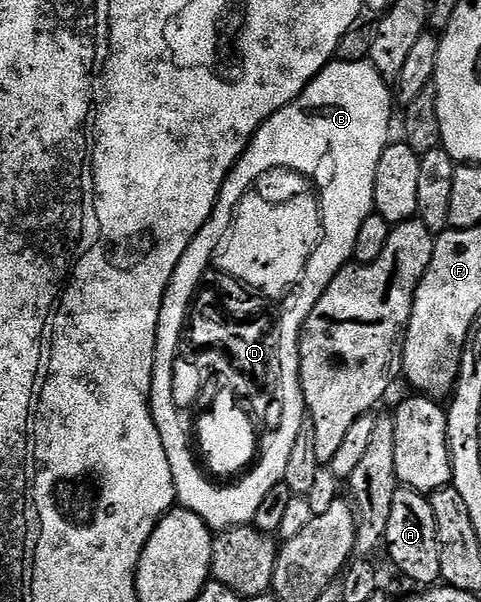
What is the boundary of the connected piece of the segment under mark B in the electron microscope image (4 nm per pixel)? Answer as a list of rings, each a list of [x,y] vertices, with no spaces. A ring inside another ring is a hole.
[[[331,60],[329,64],[327,64],[322,71],[318,75],[315,76],[307,84],[306,87],[300,92],[300,96],[296,96],[292,99],[290,103],[287,104],[284,108],[280,108],[280,112],[276,112],[275,114],[270,117],[267,122],[264,122],[262,126],[256,131],[254,134],[254,139],[251,140],[250,146],[247,150],[242,153],[240,156],[240,160],[233,166],[230,170],[230,174],[226,177],[226,182],[222,185],[222,191],[220,192],[220,196],[218,197],[218,203],[214,205],[214,211],[212,212],[212,216],[207,220],[204,224],[204,228],[200,228],[200,232],[197,236],[194,237],[192,240],[192,244],[188,244],[188,252],[184,252],[184,256],[180,260],[180,264],[176,264],[176,272],[172,276],[172,280],[168,284],[168,288],[166,289],[166,295],[164,296],[164,300],[162,301],[162,307],[160,308],[160,324],[158,325],[158,343],[156,344],[156,352],[154,353],[154,383],[152,384],[152,388],[150,389],[150,410],[154,414],[154,423],[156,424],[156,428],[160,432],[160,440],[164,440],[164,452],[168,456],[168,464],[172,468],[172,480],[174,481],[174,497],[176,499],[177,505],[181,507],[183,510],[191,510],[192,512],[196,512],[196,516],[200,516],[200,520],[204,520],[207,524],[210,525],[211,531],[214,532],[221,532],[224,530],[231,530],[234,526],[245,526],[247,524],[253,523],[254,517],[256,516],[256,512],[259,511],[260,504],[264,501],[264,496],[271,491],[272,488],[275,488],[276,484],[282,481],[282,477],[284,476],[284,468],[288,468],[288,459],[292,457],[292,447],[296,445],[296,436],[300,436],[300,428],[302,427],[303,422],[307,421],[308,415],[306,412],[306,401],[304,400],[304,396],[302,395],[302,385],[300,384],[300,356],[298,355],[298,341],[300,340],[300,336],[302,335],[302,325],[308,320],[308,316],[312,312],[312,308],[316,308],[316,304],[320,300],[320,296],[326,291],[328,288],[328,284],[332,284],[332,280],[337,276],[339,272],[341,272],[345,266],[353,259],[354,257],[354,249],[356,248],[356,236],[360,233],[360,224],[364,224],[364,220],[368,220],[368,216],[374,213],[374,189],[376,188],[376,164],[380,164],[380,156],[384,152],[384,148],[386,145],[391,141],[392,135],[390,135],[390,102],[392,106],[392,90],[388,87],[387,79],[382,78],[380,76],[380,72],[376,72],[376,68],[369,60],[365,62],[339,62],[337,60]],[[204,262],[218,262],[222,268],[226,268],[226,270],[230,270],[230,272],[234,272],[236,276],[240,276],[240,278],[244,278],[244,280],[248,280],[250,284],[254,284],[254,286],[258,286],[258,288],[262,288],[262,290],[266,290],[268,294],[272,294],[272,296],[278,296],[278,294],[284,294],[284,296],[290,296],[290,300],[288,300],[288,304],[286,304],[286,312],[284,312],[284,322],[282,322],[282,382],[284,382],[284,396],[286,396],[286,400],[284,400],[284,418],[282,418],[282,426],[280,426],[280,430],[278,432],[270,432],[268,428],[266,428],[266,418],[268,418],[268,414],[242,414],[244,412],[244,394],[226,394],[226,364],[212,364],[212,360],[208,360],[208,358],[196,358],[196,356],[184,356],[184,354],[178,354],[178,352],[174,352],[174,346],[176,346],[176,336],[178,336],[178,332],[180,332],[180,326],[182,326],[182,316],[184,316],[184,310],[186,310],[186,302],[188,302],[188,296],[192,294],[192,288],[194,288],[194,284],[196,284],[196,278],[200,276],[200,264],[204,264]],[[172,358],[182,358],[182,360],[188,360],[192,366],[194,366],[194,370],[196,370],[196,376],[190,376],[190,378],[196,378],[196,394],[194,394],[194,398],[190,400],[190,402],[186,402],[186,404],[174,404],[172,402],[172,390],[170,390],[170,364],[172,364]],[[210,482],[238,482],[235,486],[213,486]]]

